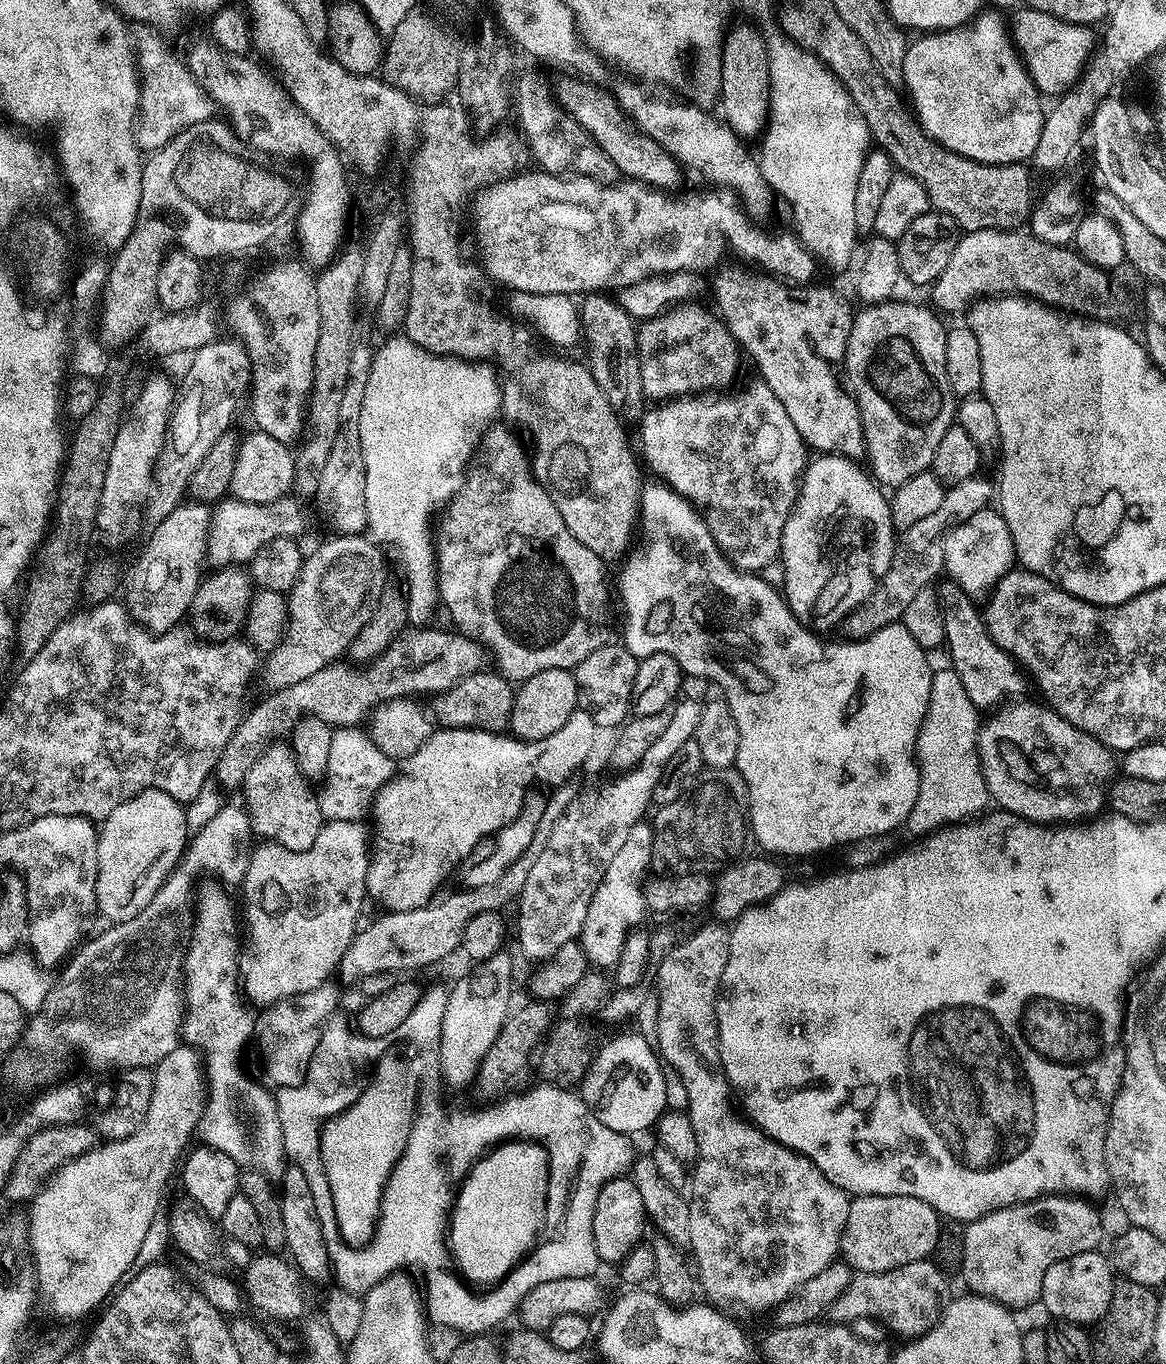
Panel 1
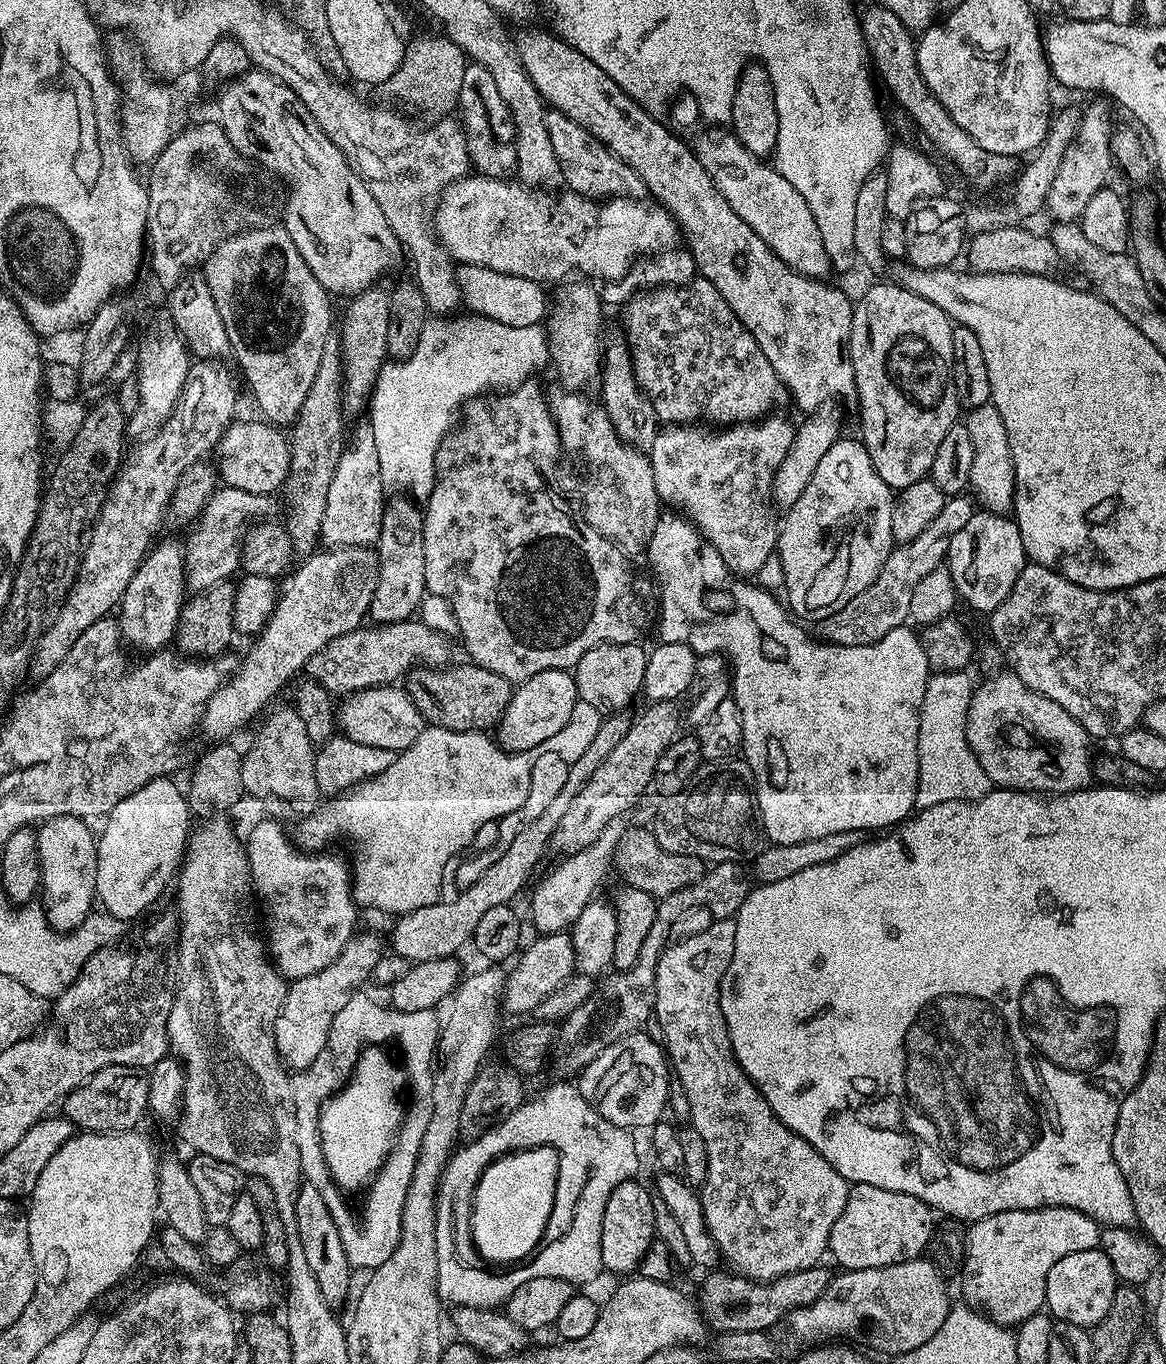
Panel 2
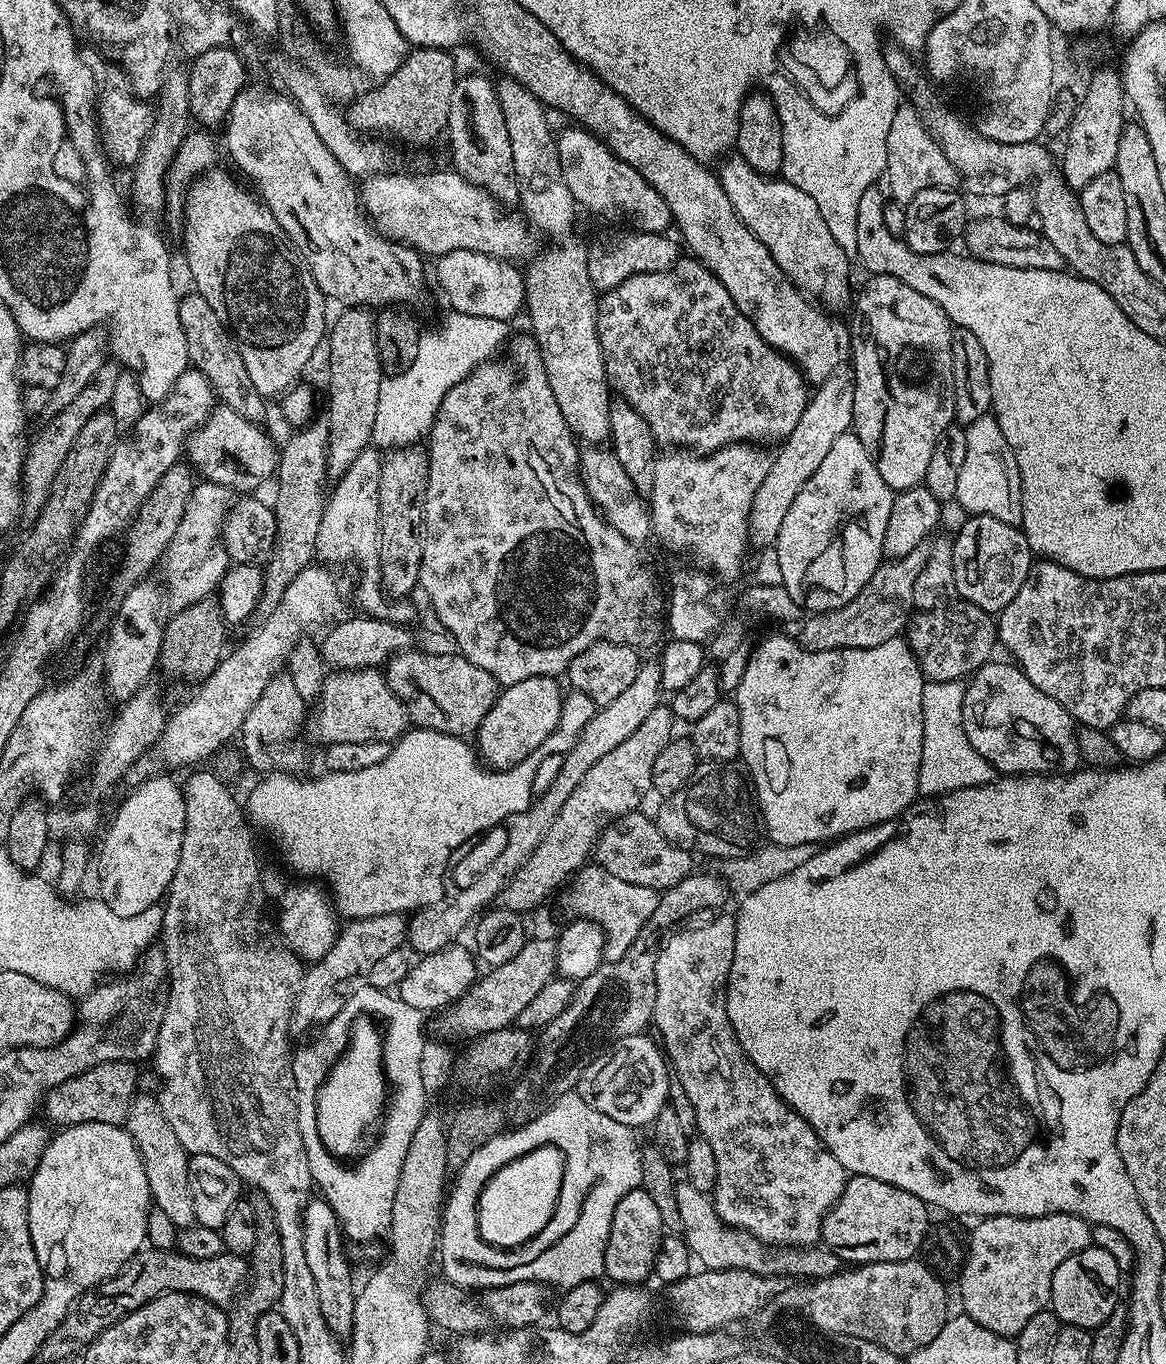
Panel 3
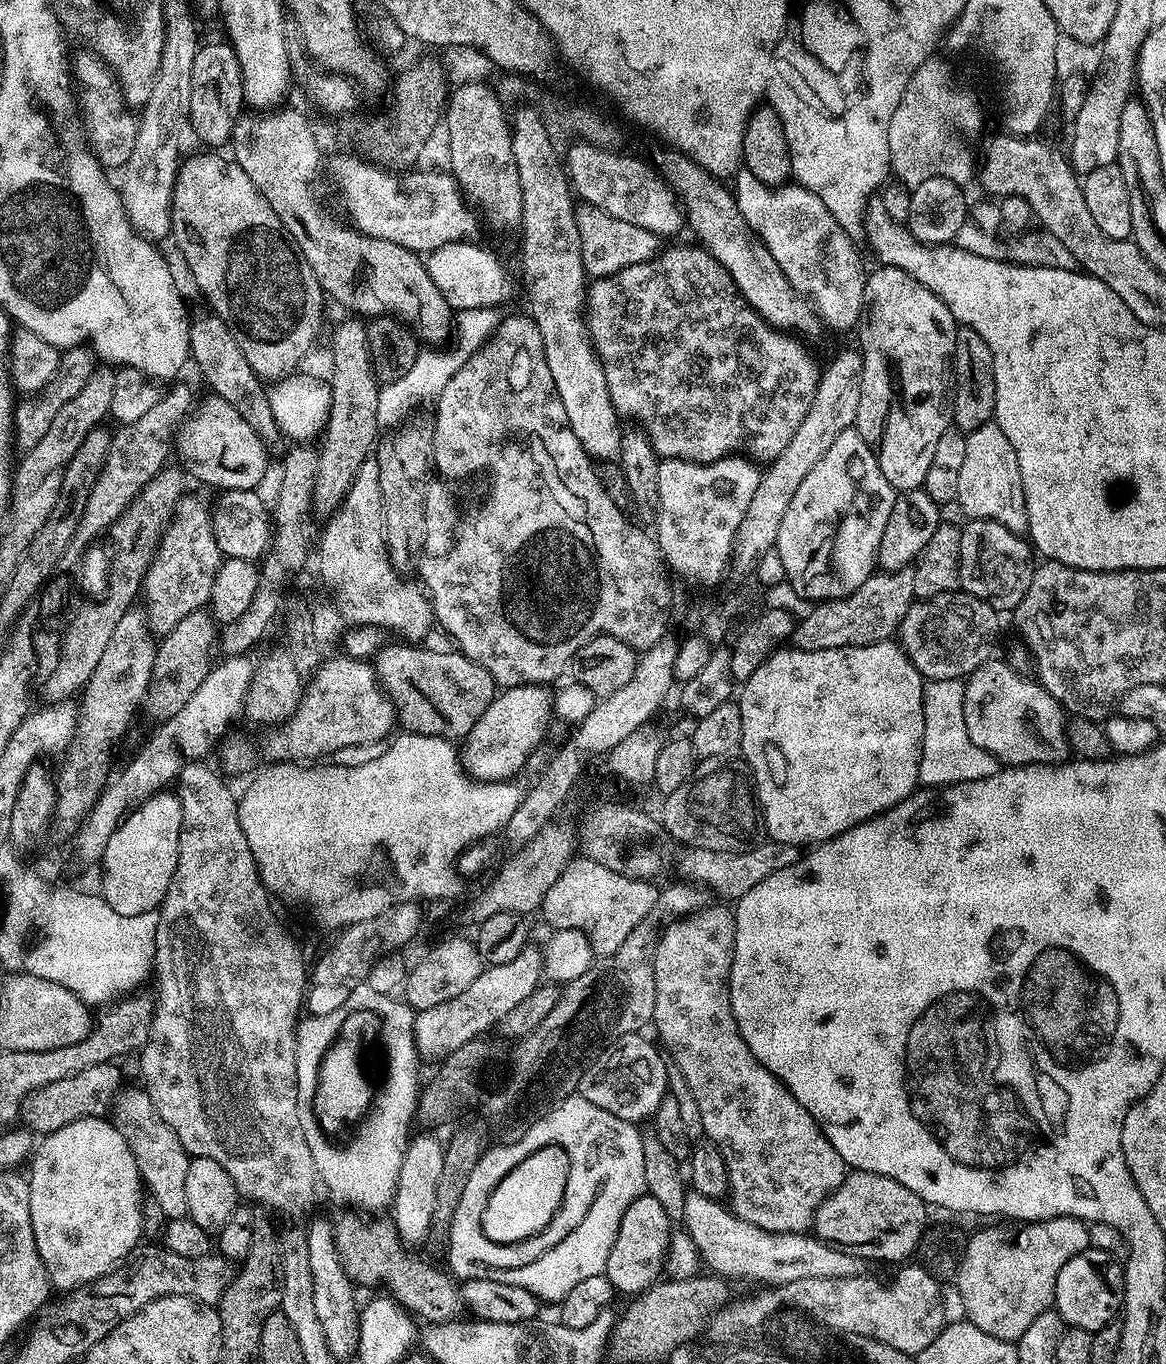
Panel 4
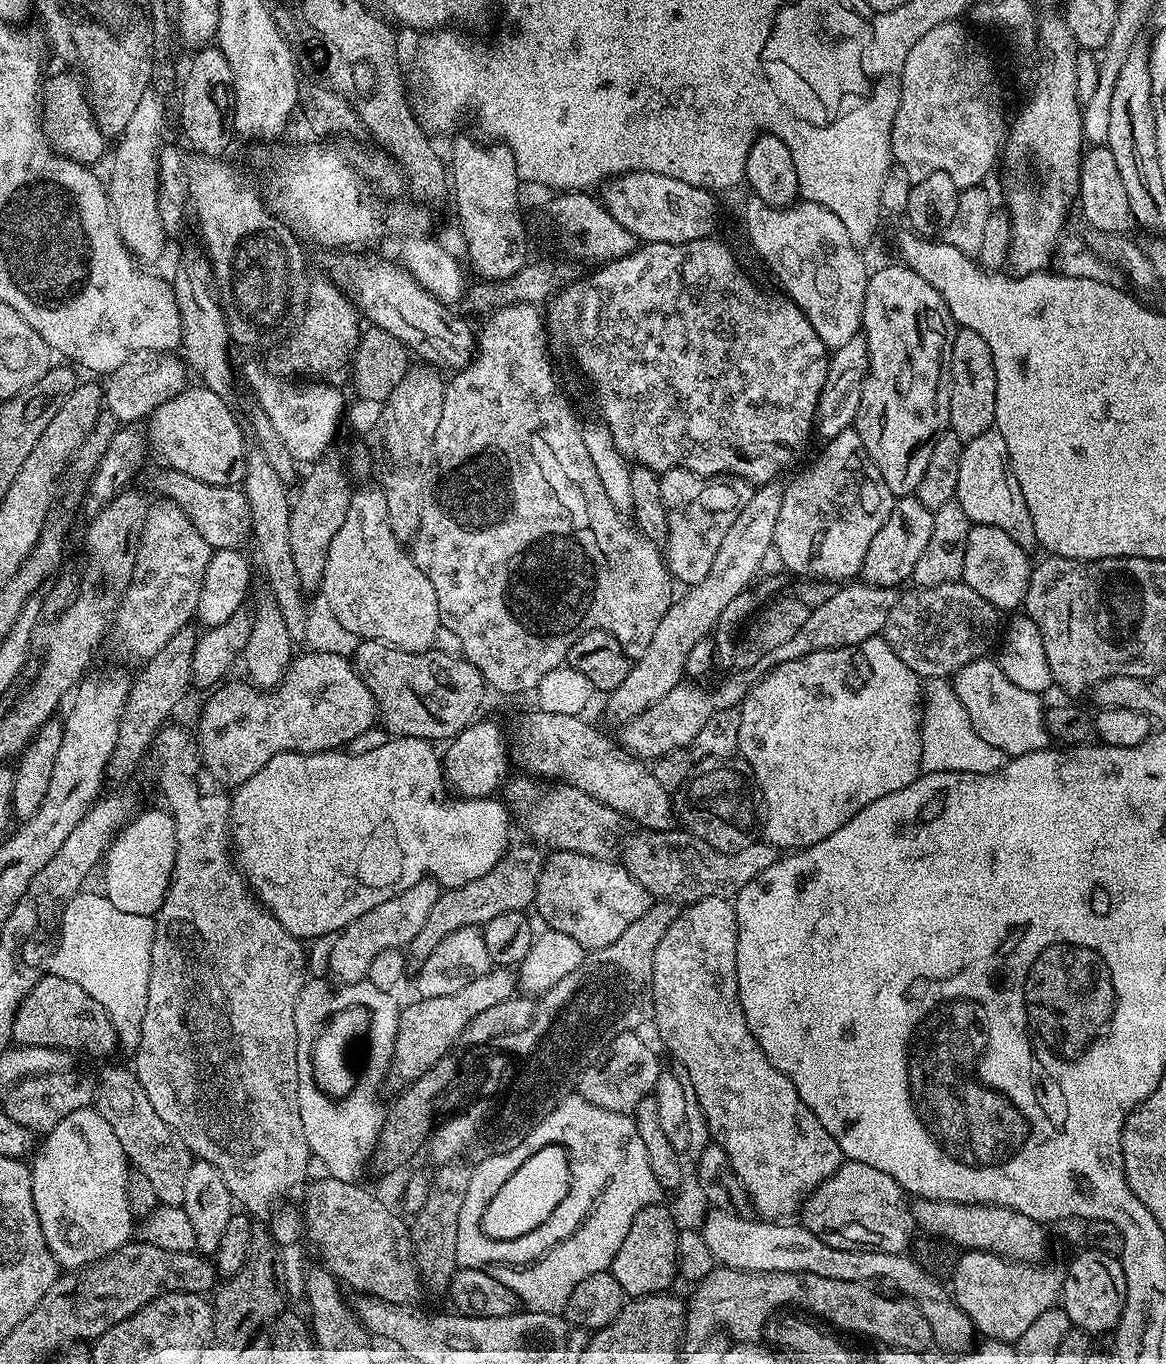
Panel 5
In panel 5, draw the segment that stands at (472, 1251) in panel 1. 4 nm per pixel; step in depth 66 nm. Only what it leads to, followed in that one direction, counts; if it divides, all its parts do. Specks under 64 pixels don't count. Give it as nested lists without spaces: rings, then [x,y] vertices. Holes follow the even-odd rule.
[[[551,1144],[533,1152],[510,1178],[502,1182],[498,1194],[488,1202],[484,1215],[484,1232],[495,1240],[513,1240],[530,1230],[534,1230],[566,1198],[568,1187],[572,1185],[572,1171],[568,1165],[568,1153],[559,1144]]]

